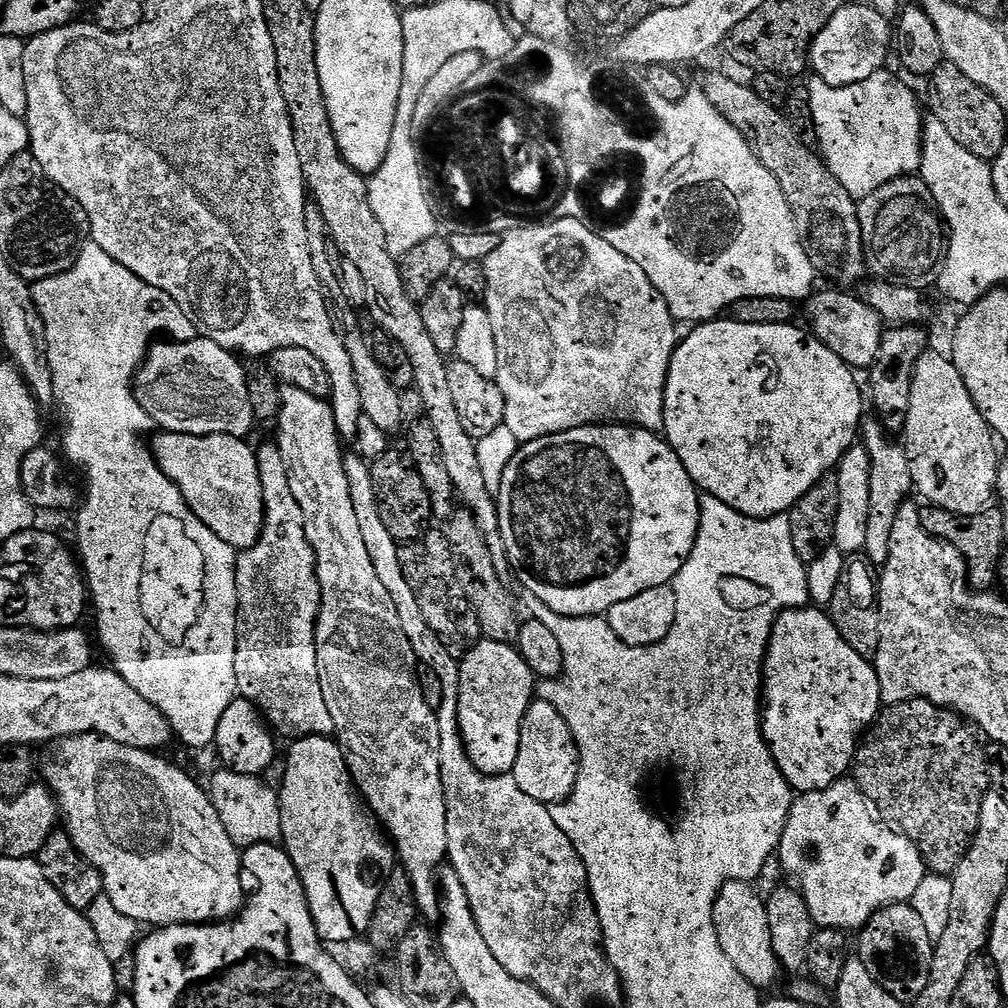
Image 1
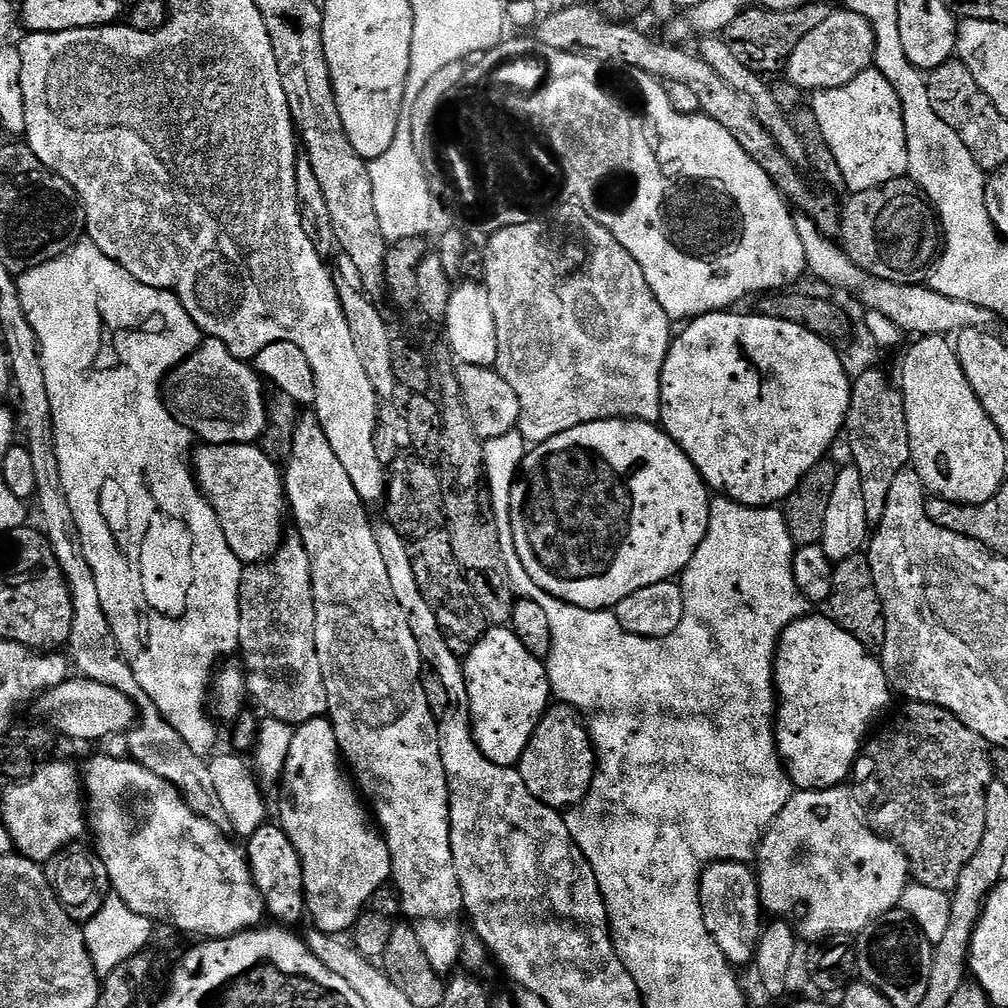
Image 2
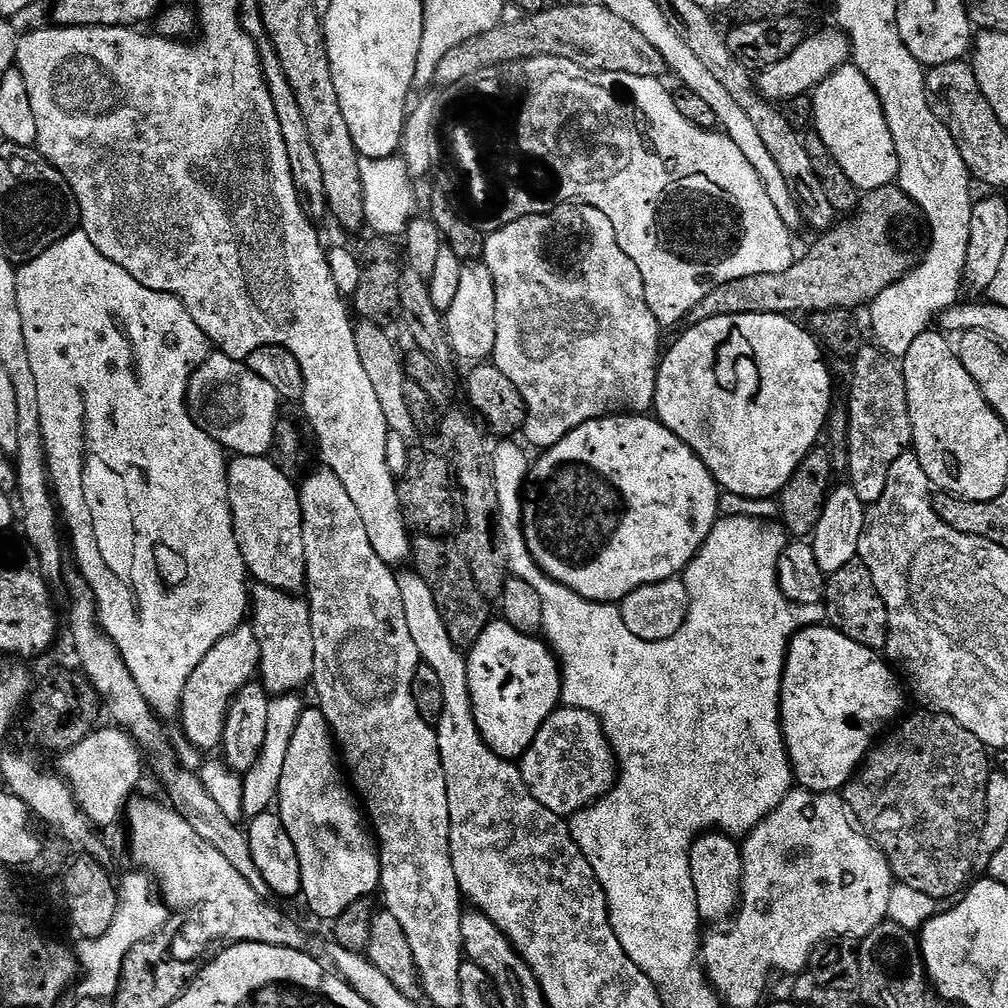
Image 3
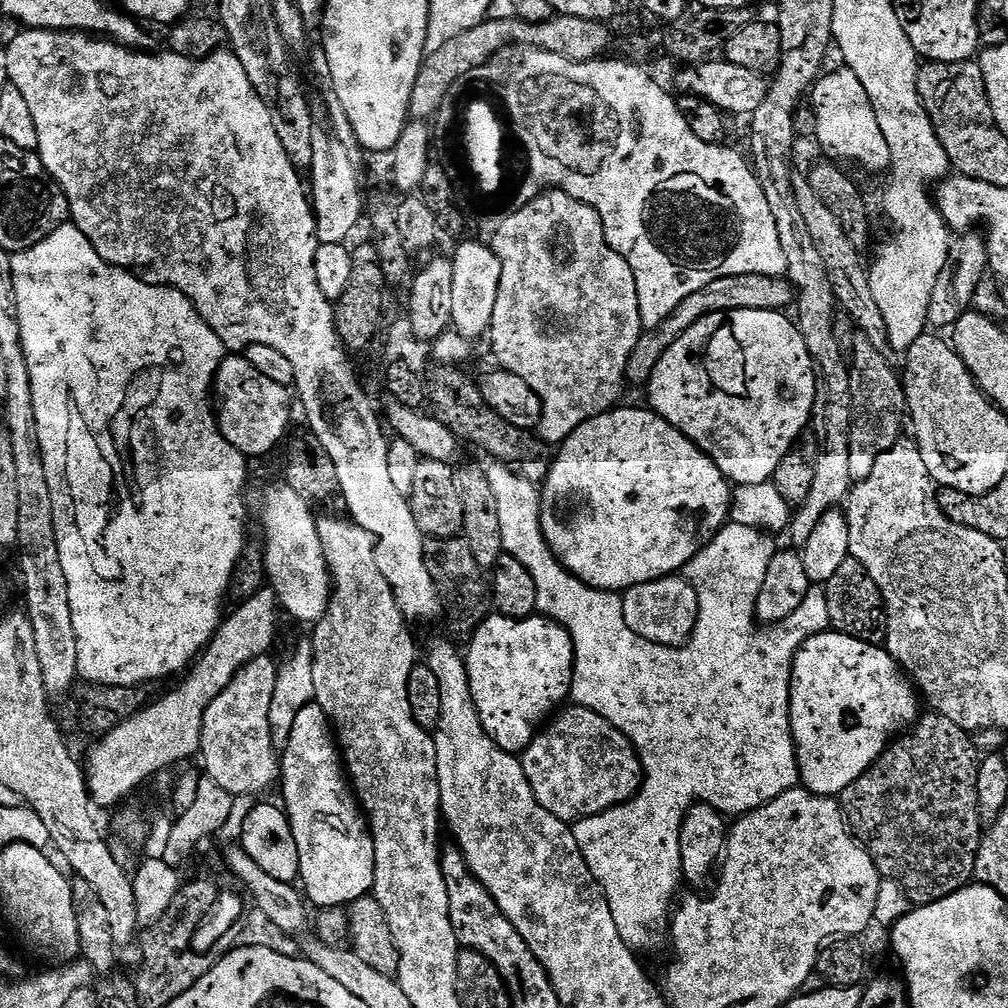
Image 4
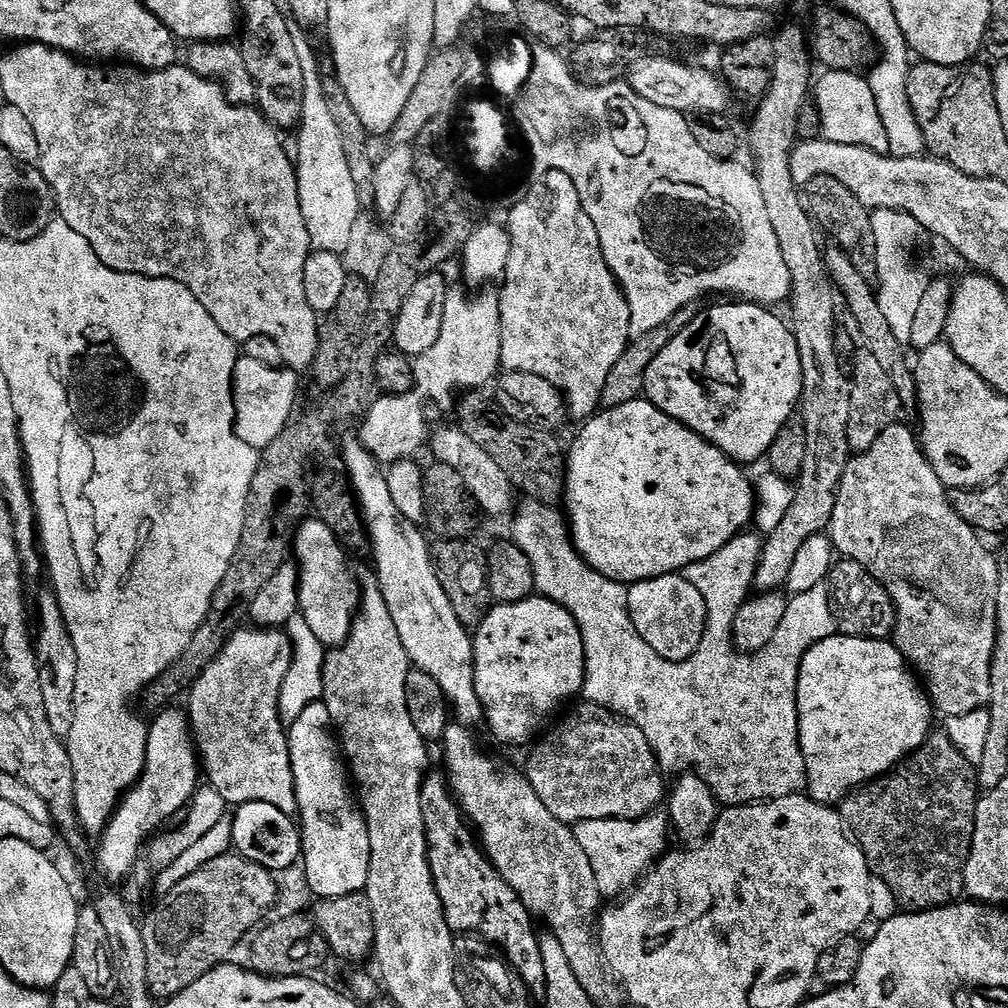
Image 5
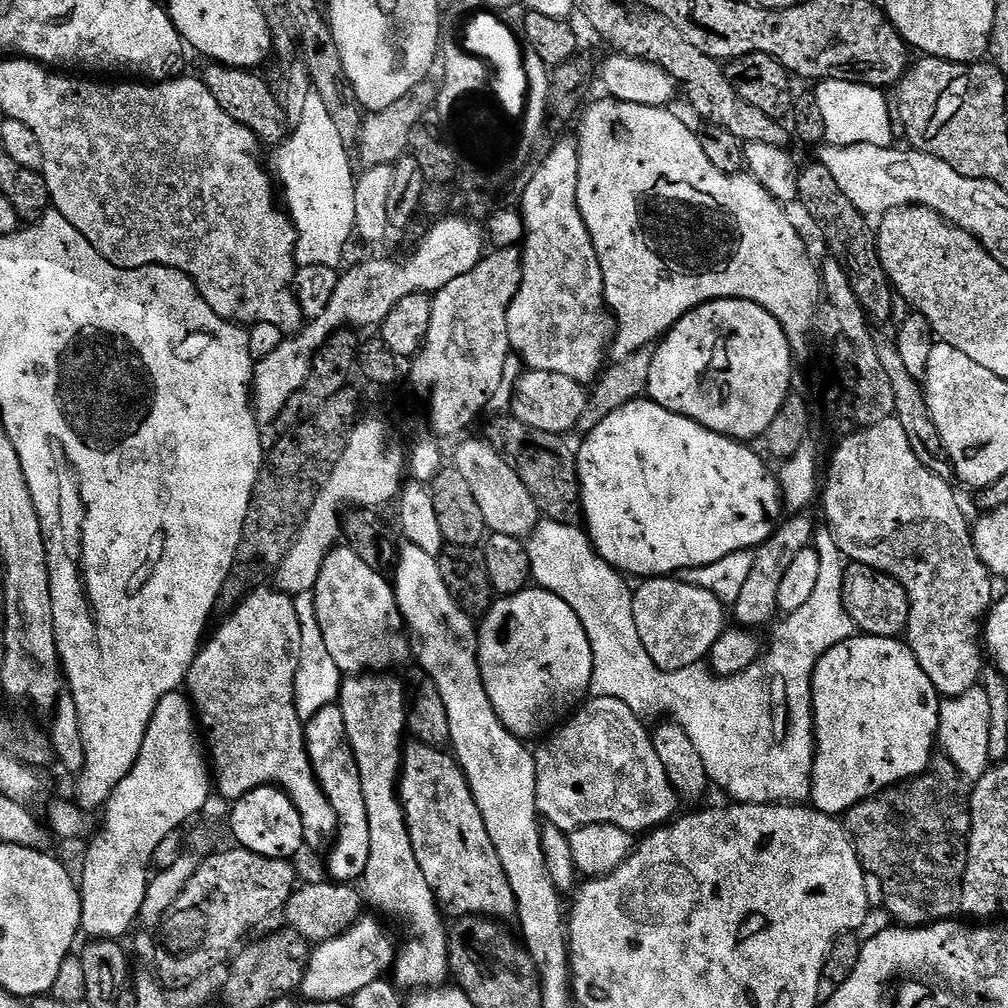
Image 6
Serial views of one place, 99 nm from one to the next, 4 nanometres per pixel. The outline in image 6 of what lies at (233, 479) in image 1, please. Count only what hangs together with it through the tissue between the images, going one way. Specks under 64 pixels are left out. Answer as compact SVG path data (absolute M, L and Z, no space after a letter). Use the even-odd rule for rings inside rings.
M337 546L326 558L314 589L318 626L322 628L322 642L326 642L326 650L330 650L330 658L342 674L380 674L392 670L408 656L408 640L405 635L406 625L400 607L396 605L396 589L389 577L382 572L370 570L358 554L347 546Z

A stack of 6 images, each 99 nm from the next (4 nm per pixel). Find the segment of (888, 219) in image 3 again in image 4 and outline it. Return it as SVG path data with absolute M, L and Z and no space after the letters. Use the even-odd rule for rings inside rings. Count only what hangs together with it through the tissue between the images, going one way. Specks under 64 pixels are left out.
M730 274L726 278L714 278L702 290L694 290L690 298L682 298L678 306L654 329L645 331L641 335L638 346L630 354L630 362L626 362L625 381L629 385L647 385L652 372L662 362L662 354L690 330L702 318L710 314L722 314L730 310L770 310L771 312L784 312L791 309L794 304L794 289L787 279L778 276L763 276L762 274Z

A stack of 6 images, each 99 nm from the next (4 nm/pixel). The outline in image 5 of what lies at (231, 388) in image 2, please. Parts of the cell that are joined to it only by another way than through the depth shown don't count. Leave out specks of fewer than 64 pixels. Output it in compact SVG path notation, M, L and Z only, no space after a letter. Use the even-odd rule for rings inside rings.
M246 355L237 359L232 375L232 397L236 407L236 433L246 446L262 450L282 434L297 411L296 391L300 384L296 380L299 380L297 373L287 366L271 368Z

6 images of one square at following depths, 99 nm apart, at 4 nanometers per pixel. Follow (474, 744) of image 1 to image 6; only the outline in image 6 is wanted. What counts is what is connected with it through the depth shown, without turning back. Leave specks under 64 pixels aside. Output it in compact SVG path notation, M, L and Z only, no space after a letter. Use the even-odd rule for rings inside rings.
M529 586L513 596L501 596L493 603L478 628L478 651L482 686L486 686L486 698L490 698L494 714L498 714L510 734L525 742L551 733L589 695L592 687L594 658L590 638L586 638L578 614L558 594L539 586Z

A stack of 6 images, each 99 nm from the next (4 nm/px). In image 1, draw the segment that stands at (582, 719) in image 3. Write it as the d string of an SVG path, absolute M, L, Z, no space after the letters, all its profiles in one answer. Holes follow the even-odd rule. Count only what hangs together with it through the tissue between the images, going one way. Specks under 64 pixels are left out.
M543 698L533 699L528 705L526 714L522 718L522 738L518 742L518 762L514 762L510 775L514 782L518 782L518 790L522 790L534 802L542 802L546 805L560 804L568 800L574 790L574 784L578 782L580 773L580 751L574 742L574 734L562 718L559 708L555 708L550 700Z

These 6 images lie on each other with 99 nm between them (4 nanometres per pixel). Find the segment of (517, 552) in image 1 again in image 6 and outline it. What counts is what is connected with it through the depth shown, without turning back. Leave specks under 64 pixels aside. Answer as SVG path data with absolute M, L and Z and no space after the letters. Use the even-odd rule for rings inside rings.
M639 398L615 410L608 418L603 419L594 430L590 430L580 441L576 452L576 469L580 475L580 503L582 505L582 520L596 552L604 561L625 577L640 576L672 576L683 574L689 568L710 566L710 562L718 562L718 558L726 558L726 554L734 554L745 550L755 550L766 543L776 531L782 513L782 495L779 479L764 465L765 457L755 452L755 447L747 443L731 440L728 436L718 434L714 430L706 430L698 422L686 418L682 414L674 414L654 401Z

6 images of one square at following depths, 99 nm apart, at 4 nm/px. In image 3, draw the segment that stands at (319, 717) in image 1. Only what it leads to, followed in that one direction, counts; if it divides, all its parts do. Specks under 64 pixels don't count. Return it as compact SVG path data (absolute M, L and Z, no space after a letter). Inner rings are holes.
M256 584L250 592L250 623L260 651L258 676L269 697L287 696L299 693L299 688L307 689L314 674L314 634L307 599L274 586Z

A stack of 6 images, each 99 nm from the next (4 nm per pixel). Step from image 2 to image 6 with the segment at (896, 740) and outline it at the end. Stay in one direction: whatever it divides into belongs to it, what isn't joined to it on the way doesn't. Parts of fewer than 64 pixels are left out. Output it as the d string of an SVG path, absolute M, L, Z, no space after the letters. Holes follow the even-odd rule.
M940 754L921 776L903 780L893 788L882 790L855 804L844 813L842 823L856 848L865 873L881 879L883 911L893 916L900 926L927 926L961 915L962 882L968 861L968 835L972 829L972 805L966 780L954 762Z

